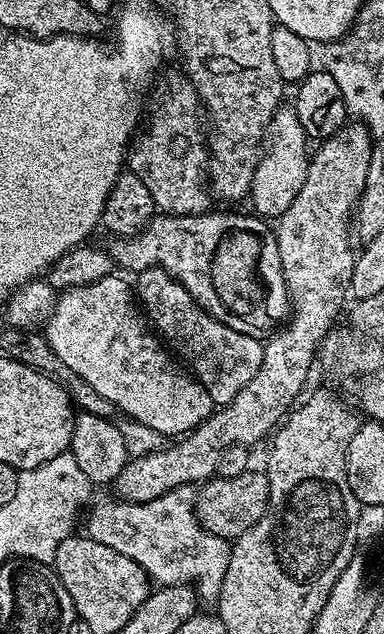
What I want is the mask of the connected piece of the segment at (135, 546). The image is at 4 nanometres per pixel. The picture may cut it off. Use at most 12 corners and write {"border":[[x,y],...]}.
{"border":[[197,488],[108,499],[89,539],[153,584],[219,600],[232,543],[196,516]]}

